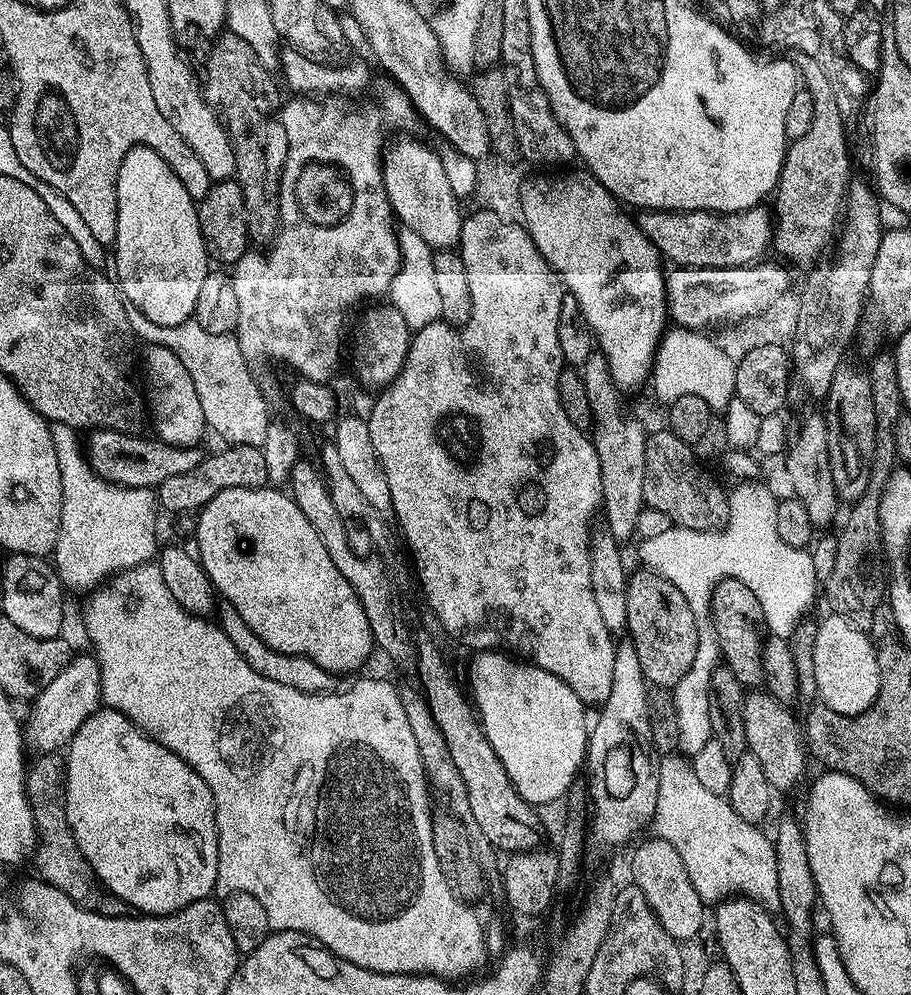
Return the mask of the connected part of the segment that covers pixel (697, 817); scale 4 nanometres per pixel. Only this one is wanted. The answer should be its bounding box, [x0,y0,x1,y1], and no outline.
[650,754,779,910]

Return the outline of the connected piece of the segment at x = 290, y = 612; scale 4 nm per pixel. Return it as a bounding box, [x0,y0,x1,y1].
[194,486,374,674]

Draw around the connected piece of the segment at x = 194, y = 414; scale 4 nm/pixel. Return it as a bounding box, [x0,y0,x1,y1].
[142,344,208,448]

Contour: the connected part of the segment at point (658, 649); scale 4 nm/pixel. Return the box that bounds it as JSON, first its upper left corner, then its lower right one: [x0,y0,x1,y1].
[627,568,698,688]

